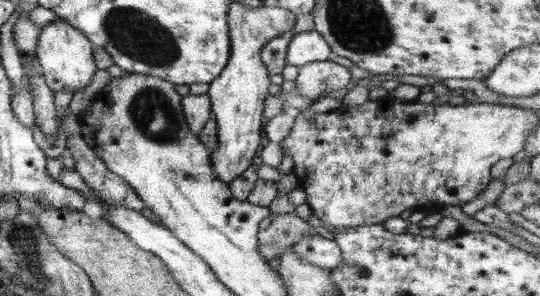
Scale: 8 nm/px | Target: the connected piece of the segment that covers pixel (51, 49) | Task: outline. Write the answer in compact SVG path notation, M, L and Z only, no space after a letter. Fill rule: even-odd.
M56 19L42 26L34 50L36 62L41 66L47 84L54 90L76 90L88 85L98 69L92 53L94 44L67 21Z

